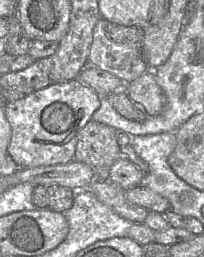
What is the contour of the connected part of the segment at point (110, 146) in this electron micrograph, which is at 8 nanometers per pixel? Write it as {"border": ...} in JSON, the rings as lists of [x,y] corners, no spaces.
{"border":[[[90,120],[77,132],[74,159],[92,169],[94,180],[108,180],[111,166],[121,157],[115,129]]]}

